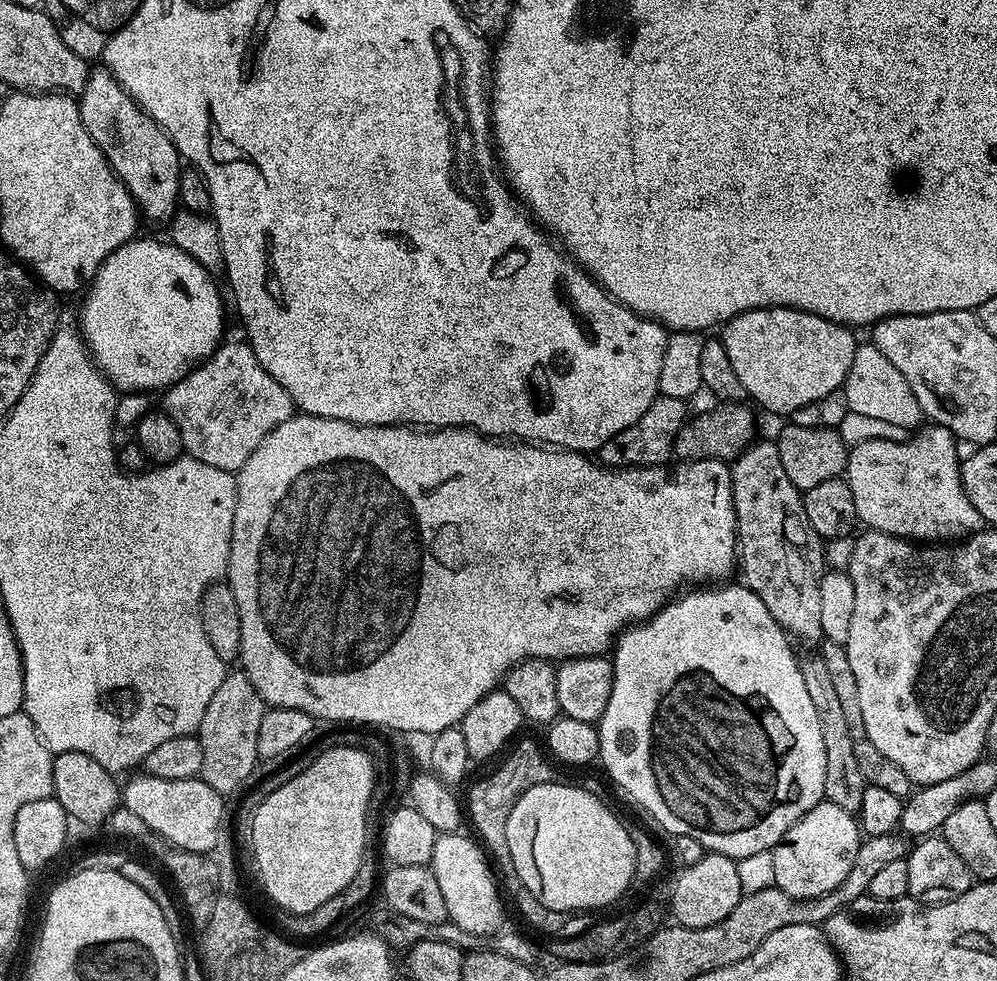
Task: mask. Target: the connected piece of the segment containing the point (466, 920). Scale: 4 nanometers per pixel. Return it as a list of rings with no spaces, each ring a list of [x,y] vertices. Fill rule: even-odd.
[[[460,832],[437,835],[430,867],[434,878],[438,878],[442,899],[446,901],[448,920],[466,930],[471,936],[492,938],[501,931],[504,904],[500,901],[500,892],[496,889],[495,878],[492,877],[493,865],[485,849],[472,836],[473,841],[464,835]]]

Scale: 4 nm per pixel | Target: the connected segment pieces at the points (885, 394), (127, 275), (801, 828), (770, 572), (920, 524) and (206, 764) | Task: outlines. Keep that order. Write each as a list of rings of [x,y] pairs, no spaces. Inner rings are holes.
[[[870,342],[861,343],[857,347],[842,391],[850,411],[909,430],[921,427],[922,413],[914,390],[910,390],[910,382],[906,382],[906,378],[902,378],[902,374],[890,363],[890,358],[886,358],[886,354],[882,354],[882,350],[878,350]]]
[[[140,239],[129,240],[102,261],[96,277],[86,289],[88,297],[80,308],[78,323],[78,331],[88,345],[96,367],[121,393],[152,392],[155,388],[166,390],[195,365],[204,363],[225,339],[224,304],[212,281],[215,280],[213,273],[190,258],[179,243]]]
[[[821,802],[805,814],[772,849],[775,887],[798,898],[825,896],[838,886],[838,882],[842,882],[842,878],[846,878],[846,874],[850,874],[861,839],[860,826],[853,813],[832,803]]]
[[[771,439],[759,440],[749,444],[730,464],[732,497],[736,511],[738,568],[739,571],[744,571],[743,583],[750,590],[754,590],[758,598],[762,598],[774,622],[778,622],[778,626],[782,626],[789,637],[800,636],[804,644],[819,645],[824,640],[824,631],[821,617],[822,598],[818,590],[826,571],[826,548],[822,537],[814,530],[814,526],[810,526],[810,518],[806,518],[804,497],[786,475],[782,458],[778,458],[778,446]]]
[[[924,426],[904,441],[874,440],[850,448],[846,479],[854,498],[856,519],[865,529],[903,536],[916,542],[959,542],[981,531],[978,510],[966,498],[960,466],[961,453],[956,453],[958,441],[949,428]]]
[[[235,671],[225,675],[222,686],[218,686],[214,698],[210,698],[210,706],[206,706],[206,714],[202,714],[198,733],[199,779],[205,780],[221,794],[234,791],[258,765],[258,725],[262,723],[266,711],[264,700],[254,690],[250,678],[243,671]]]

